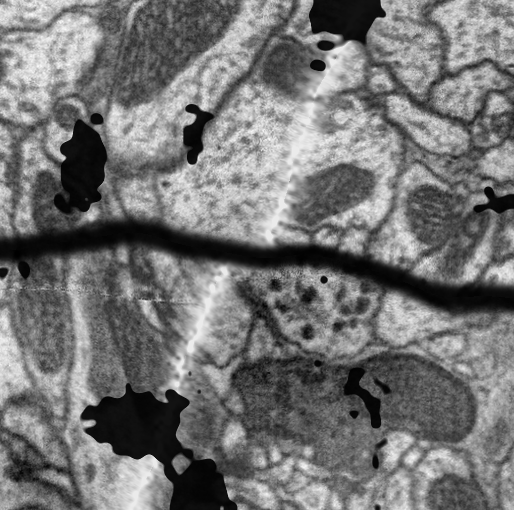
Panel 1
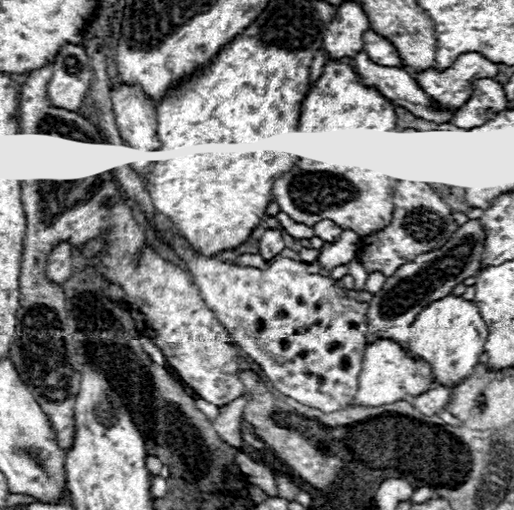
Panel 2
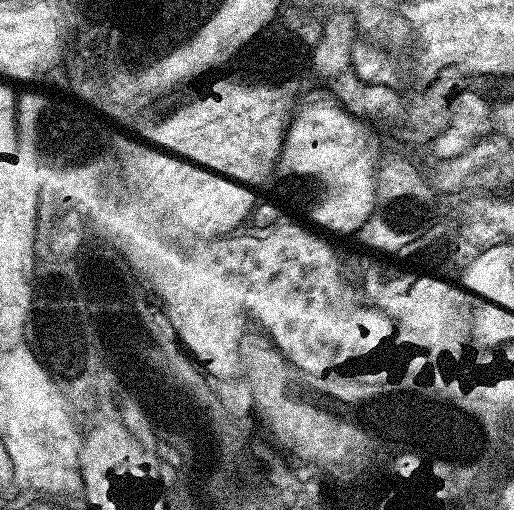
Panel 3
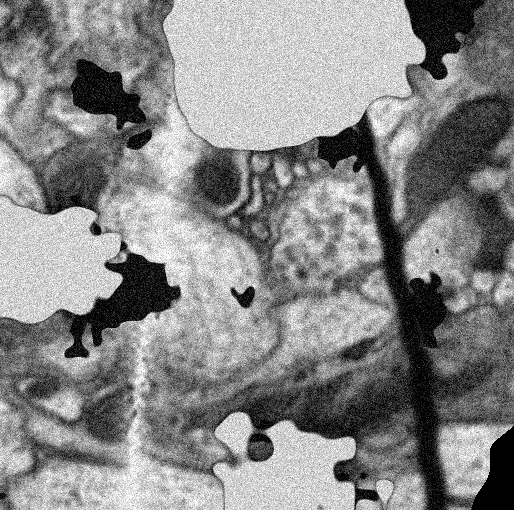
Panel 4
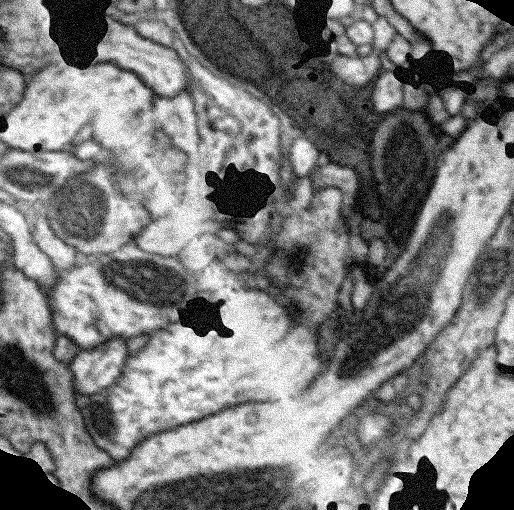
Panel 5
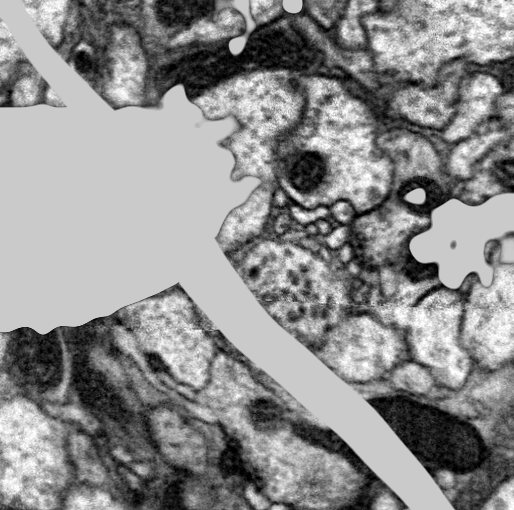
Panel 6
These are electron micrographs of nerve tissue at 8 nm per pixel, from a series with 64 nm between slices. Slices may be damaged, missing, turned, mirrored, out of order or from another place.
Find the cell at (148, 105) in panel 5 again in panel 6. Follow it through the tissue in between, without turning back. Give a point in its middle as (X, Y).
(430, 337)

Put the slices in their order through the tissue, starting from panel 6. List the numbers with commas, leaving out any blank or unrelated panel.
6, 4, 3, 2, 1, 5

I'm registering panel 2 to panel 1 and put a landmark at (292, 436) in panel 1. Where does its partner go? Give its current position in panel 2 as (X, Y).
(289, 476)

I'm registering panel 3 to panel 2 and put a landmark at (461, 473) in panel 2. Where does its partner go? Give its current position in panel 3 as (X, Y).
(476, 445)

